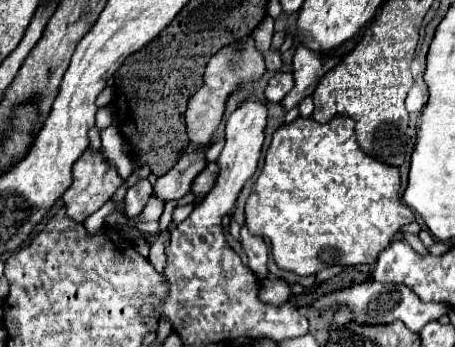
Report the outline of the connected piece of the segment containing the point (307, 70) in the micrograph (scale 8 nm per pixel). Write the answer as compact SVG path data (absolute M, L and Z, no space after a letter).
M299 45L293 55L293 75L295 75L295 87L285 95L281 105L285 111L295 107L303 95L311 95L319 83L319 79L337 63L341 57L325 57L321 53L315 53L307 49L305 45Z

